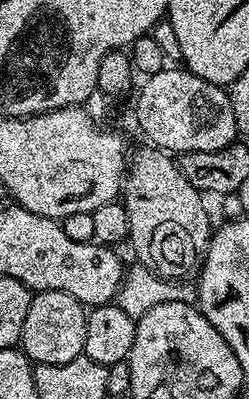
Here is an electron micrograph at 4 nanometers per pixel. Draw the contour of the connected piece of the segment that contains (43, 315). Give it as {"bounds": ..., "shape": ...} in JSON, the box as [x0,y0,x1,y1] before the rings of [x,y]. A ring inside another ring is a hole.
{"bounds":[21,290,88,364],"shape":[[[61,290],[35,292],[29,302],[29,314],[25,314],[21,341],[27,359],[35,364],[64,364],[83,355],[87,314],[88,309],[77,298],[73,298],[73,294]]]}

